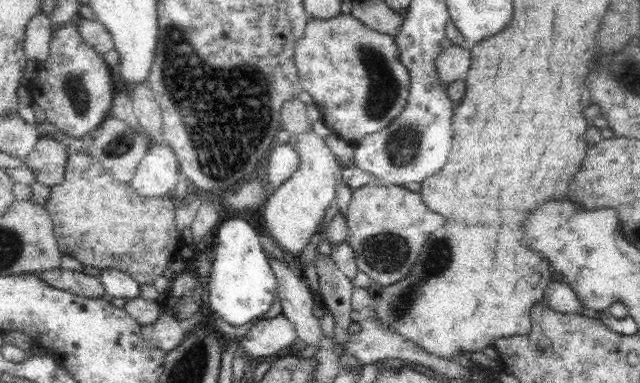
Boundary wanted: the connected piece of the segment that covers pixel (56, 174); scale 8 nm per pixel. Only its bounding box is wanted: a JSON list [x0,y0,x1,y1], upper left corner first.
[23,136,69,187]

